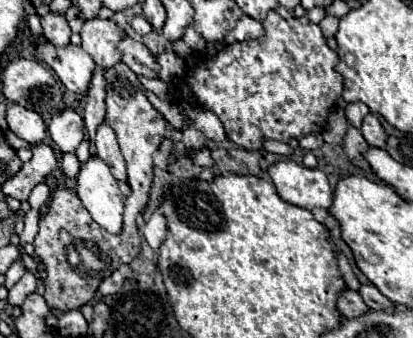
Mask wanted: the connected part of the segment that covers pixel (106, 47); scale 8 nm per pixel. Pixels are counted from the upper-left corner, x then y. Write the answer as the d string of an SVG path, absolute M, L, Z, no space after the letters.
M100 18L86 20L80 30L82 50L88 52L94 64L100 68L112 68L120 62L120 52L116 50L116 44L122 36L124 32L112 20Z

